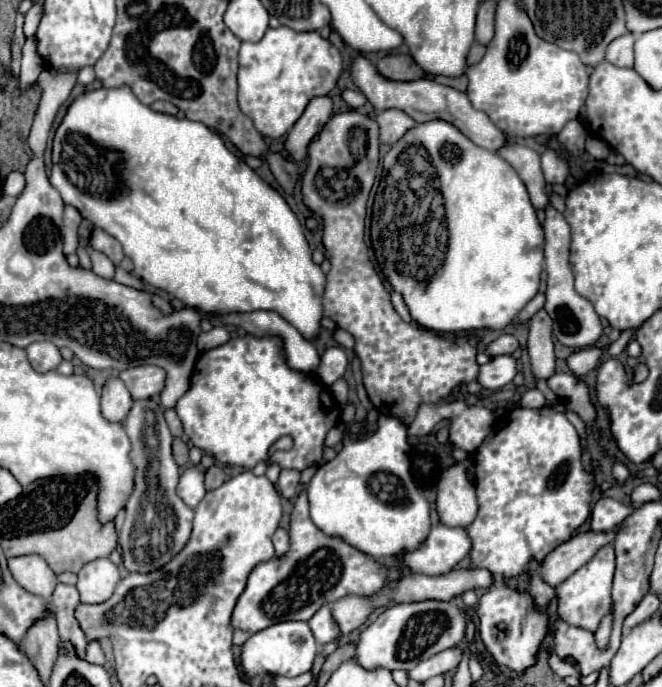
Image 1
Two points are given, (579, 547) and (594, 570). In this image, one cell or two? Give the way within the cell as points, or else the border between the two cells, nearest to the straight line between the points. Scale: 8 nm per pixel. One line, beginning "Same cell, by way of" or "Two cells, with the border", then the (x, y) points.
Two cells, with the border (555, 589), (564, 580), (572, 576), (576, 570), (579, 570), (584, 564), (592, 560), (600, 548), (608, 544), (613, 545)

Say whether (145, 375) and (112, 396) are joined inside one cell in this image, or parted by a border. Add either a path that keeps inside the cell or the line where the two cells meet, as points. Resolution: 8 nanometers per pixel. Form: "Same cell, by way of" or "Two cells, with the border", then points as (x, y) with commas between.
Two cells, with the border (115, 375), (122, 382), (124, 382), (126, 388), (129, 390), (129, 393), (131, 394), (131, 397), (134, 401)

